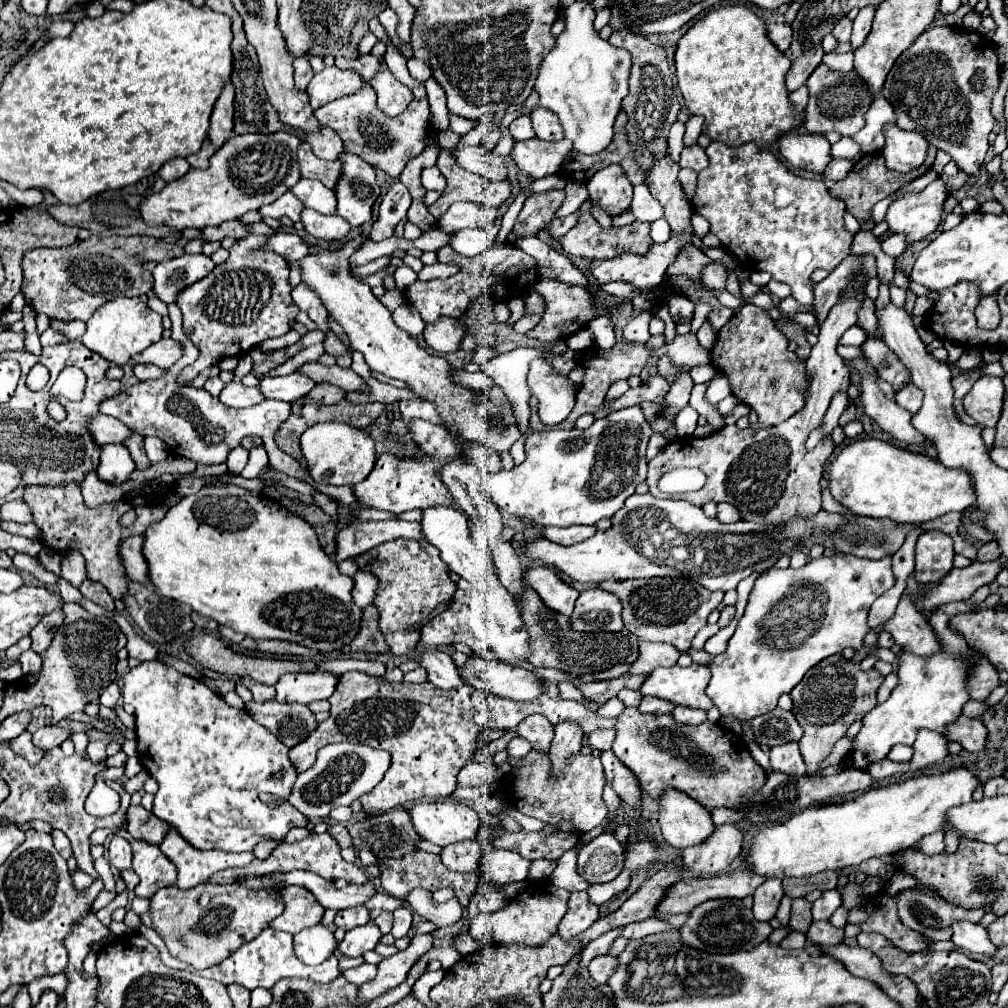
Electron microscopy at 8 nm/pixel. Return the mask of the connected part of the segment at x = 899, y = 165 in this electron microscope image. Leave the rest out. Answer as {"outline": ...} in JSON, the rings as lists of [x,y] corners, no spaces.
{"outline":[[[896,125],[886,127],[886,145],[882,155],[886,159],[886,167],[900,173],[910,173],[918,169],[926,159],[928,143],[920,133],[902,131]]]}

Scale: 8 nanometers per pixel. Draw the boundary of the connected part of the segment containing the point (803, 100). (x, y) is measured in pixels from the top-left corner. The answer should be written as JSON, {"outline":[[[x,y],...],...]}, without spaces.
{"outline":[[[802,85],[800,89],[792,91],[792,93],[790,93],[790,101],[796,105],[796,111],[802,111],[804,105],[808,103],[808,87]]]}

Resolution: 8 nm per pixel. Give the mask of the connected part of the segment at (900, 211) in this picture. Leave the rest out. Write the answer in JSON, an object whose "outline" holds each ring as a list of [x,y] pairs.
{"outline":[[[942,179],[932,181],[920,193],[902,191],[902,195],[890,203],[886,211],[886,223],[894,233],[904,233],[908,243],[920,241],[936,231],[944,199],[946,187]]]}

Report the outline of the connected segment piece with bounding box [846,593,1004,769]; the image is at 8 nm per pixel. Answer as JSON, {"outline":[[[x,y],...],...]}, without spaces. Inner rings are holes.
{"outline":[[[990,593],[982,603],[978,605],[968,605],[966,601],[956,601],[956,603],[948,603],[944,607],[938,607],[930,619],[928,625],[932,627],[936,639],[940,641],[940,651],[936,655],[930,657],[920,657],[910,653],[908,649],[902,649],[898,655],[898,685],[892,691],[892,695],[882,703],[876,705],[864,719],[862,719],[862,729],[860,733],[854,737],[852,743],[852,753],[848,759],[848,767],[854,769],[866,769],[866,765],[880,761],[888,755],[888,751],[896,745],[912,745],[916,739],[918,729],[932,729],[942,733],[944,725],[956,721],[956,717],[960,717],[964,703],[970,699],[966,683],[970,677],[970,669],[972,663],[976,663],[980,659],[980,653],[976,649],[972,649],[964,637],[960,637],[960,633],[950,627],[952,617],[960,615],[960,613],[976,613],[976,611],[984,611],[984,609],[1002,609],[1004,603],[1000,599],[998,593]]]}

